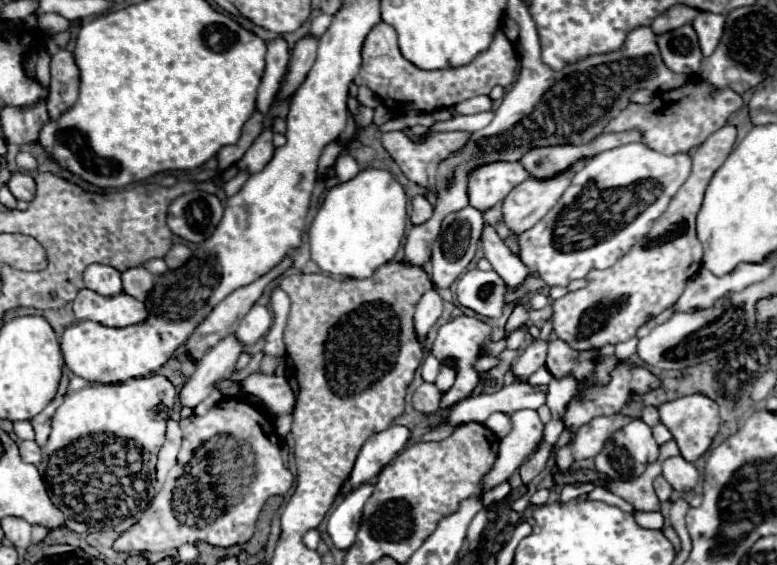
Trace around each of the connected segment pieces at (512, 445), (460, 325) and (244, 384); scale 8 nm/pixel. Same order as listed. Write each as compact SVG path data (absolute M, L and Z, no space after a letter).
M517 410L511 414L513 428L501 438L495 466L483 476L483 494L505 482L539 446L543 422L535 410Z
M459 316L459 318L455 318L455 320L451 320L451 322L447 322L447 324L443 324L439 328L437 338L435 338L433 346L431 346L431 354L435 358L439 358L439 360L451 358L451 360L457 362L457 380L455 380L453 388L443 394L441 408L447 408L447 406L467 398L473 392L473 388L479 384L479 372L473 368L473 364L481 356L483 342L489 340L489 338L491 338L491 328L485 322L481 322L477 318L469 318L469 316Z
M255 372L247 376L245 380L241 380L239 384L241 384L241 392L261 398L265 406L269 408L269 412L277 418L293 410L295 396L289 382L283 376L275 376L275 374L267 376L267 374Z

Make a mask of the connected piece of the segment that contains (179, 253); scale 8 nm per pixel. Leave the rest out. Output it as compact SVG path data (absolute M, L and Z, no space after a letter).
M173 244L171 250L167 252L167 258L163 258L163 260L173 270L173 268L181 266L185 260L189 260L189 256L191 256L191 250L185 244Z

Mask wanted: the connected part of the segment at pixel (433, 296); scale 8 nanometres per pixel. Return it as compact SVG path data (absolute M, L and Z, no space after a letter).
M429 290L417 304L415 312L415 330L421 336L429 334L429 328L435 324L435 320L441 316L443 310L443 300L437 290Z

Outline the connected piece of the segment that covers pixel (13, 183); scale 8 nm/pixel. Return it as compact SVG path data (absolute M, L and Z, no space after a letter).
M15 172L15 174L11 174L7 186L9 186L11 194L13 194L17 200L31 202L31 198L35 196L35 180L33 180L33 176L27 174L27 172Z

